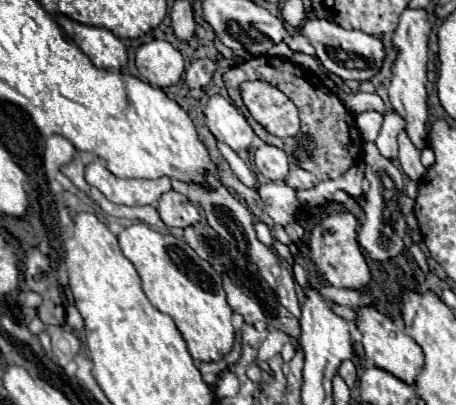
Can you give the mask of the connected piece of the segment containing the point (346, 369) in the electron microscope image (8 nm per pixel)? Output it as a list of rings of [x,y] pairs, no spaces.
[[[343,361],[337,373],[341,375],[341,379],[343,379],[347,385],[351,385],[351,383],[357,379],[357,369],[355,369],[353,361]]]

